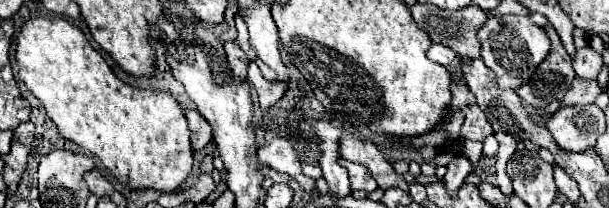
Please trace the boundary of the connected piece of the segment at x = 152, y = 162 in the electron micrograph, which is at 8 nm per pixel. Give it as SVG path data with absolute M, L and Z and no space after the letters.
M58 16L26 20L16 38L16 62L20 68L20 80L46 108L50 120L58 126L58 132L66 140L72 140L98 156L120 182L160 192L174 192L188 178L192 170L190 130L176 98L166 90L140 90L128 82L122 82L104 56L90 46L88 38L76 24Z

